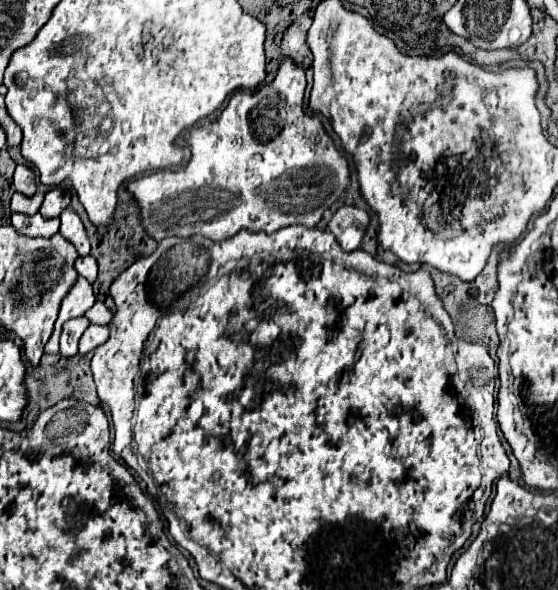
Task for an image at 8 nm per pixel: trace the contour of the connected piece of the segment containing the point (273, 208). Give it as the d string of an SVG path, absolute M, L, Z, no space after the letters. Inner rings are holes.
M283 61L281 67L279 67L279 73L275 77L273 83L269 83L267 87L261 87L257 89L255 93L237 93L235 97L229 99L229 105L223 109L223 113L219 115L217 121L213 123L207 123L203 127L197 127L189 133L189 149L191 149L191 159L187 163L185 169L179 169L179 171L169 171L169 169L163 169L163 171L155 171L151 175L143 175L141 179L137 181L131 181L129 183L129 191L133 193L133 197L137 199L139 207L141 207L141 217L143 217L143 227L145 231L161 241L169 235L177 235L177 237L191 237L191 235L205 235L209 239L227 239L231 235L235 235L241 227L249 229L249 231L265 231L265 233L273 233L281 227L287 227L287 225L305 225L305 227L315 227L319 223L319 219L323 217L323 213L337 201L337 197L343 193L343 189L349 185L349 167L347 167L347 159L335 149L331 137L325 133L321 121L313 115L307 115L303 111L303 93L305 93L305 73L303 69L295 67L291 61Z

